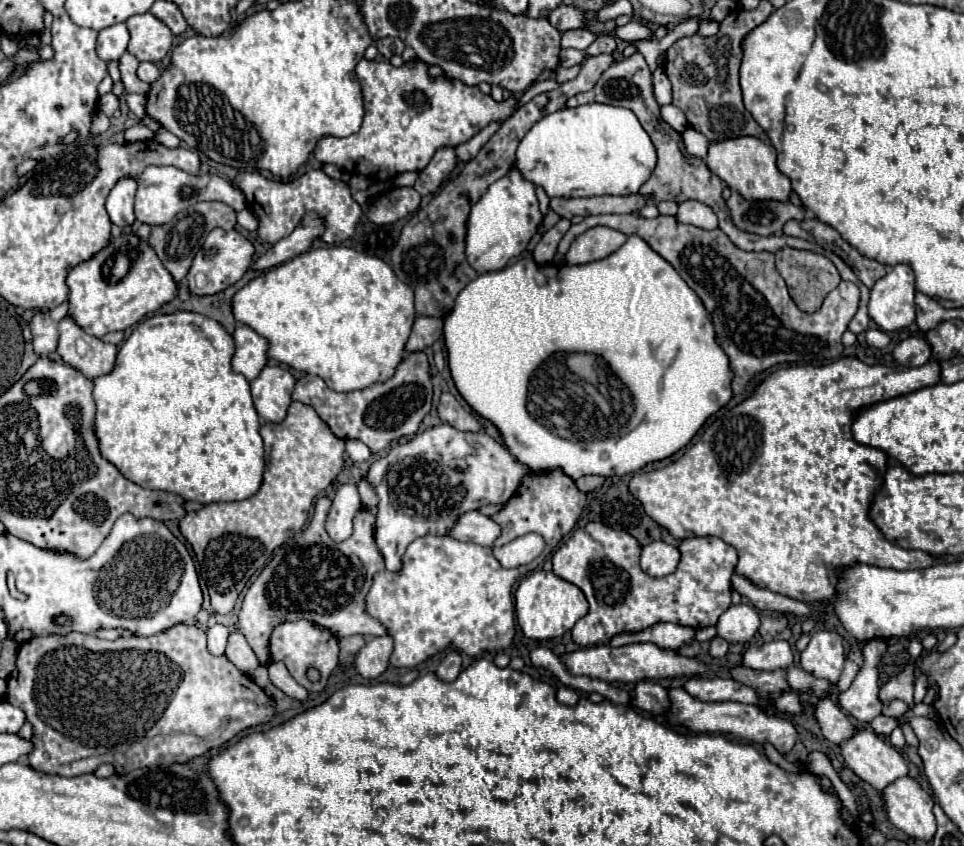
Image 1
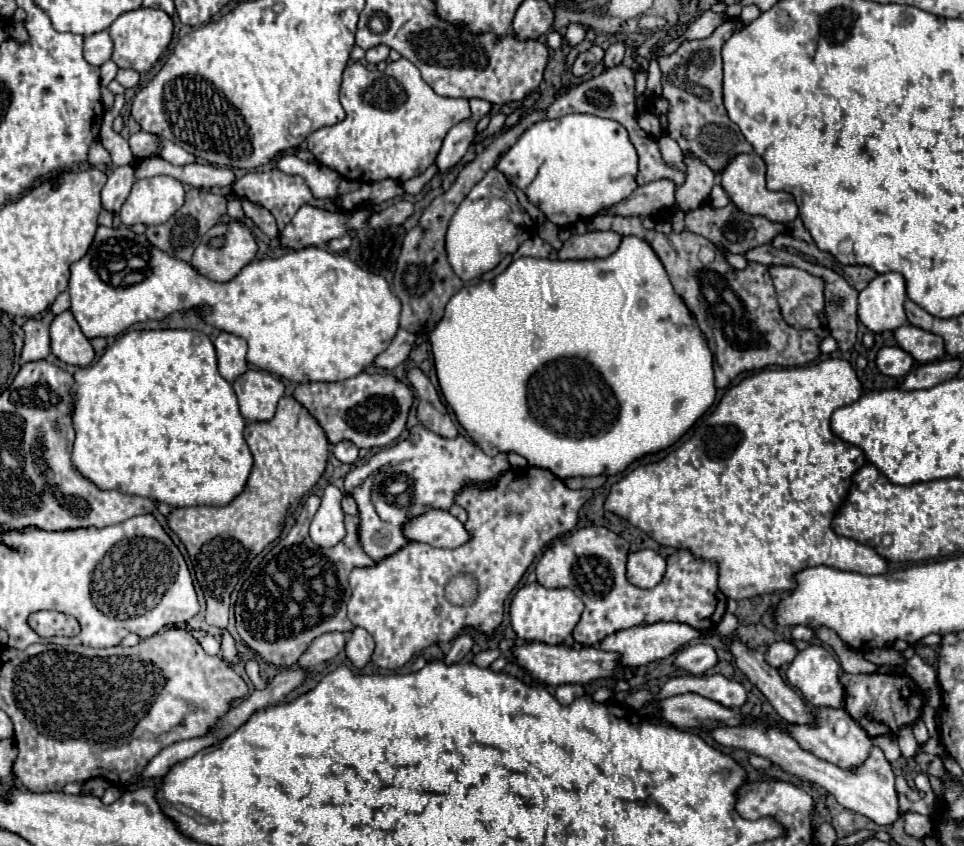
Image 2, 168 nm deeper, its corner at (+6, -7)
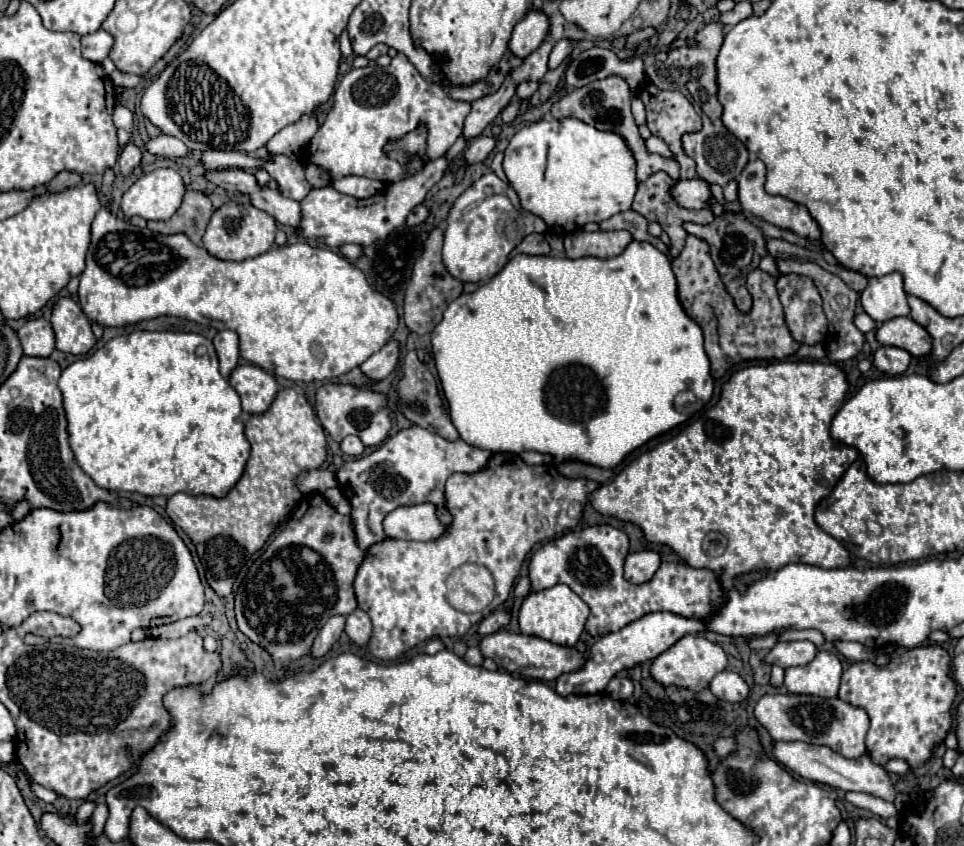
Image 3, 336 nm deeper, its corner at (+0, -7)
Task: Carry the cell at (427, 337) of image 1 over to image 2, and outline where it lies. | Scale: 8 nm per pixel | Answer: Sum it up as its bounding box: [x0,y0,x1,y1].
[374,328,418,370]

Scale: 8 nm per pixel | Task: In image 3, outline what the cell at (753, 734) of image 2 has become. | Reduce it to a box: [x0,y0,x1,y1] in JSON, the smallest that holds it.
[774,742,896,800]

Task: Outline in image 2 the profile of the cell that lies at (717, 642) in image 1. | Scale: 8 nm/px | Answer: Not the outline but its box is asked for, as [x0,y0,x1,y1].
[676,644,716,676]

